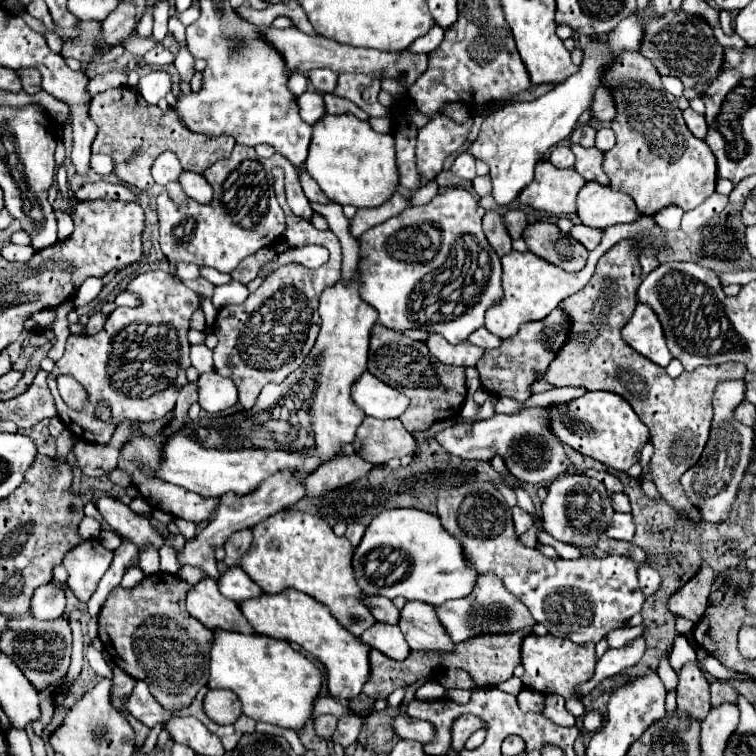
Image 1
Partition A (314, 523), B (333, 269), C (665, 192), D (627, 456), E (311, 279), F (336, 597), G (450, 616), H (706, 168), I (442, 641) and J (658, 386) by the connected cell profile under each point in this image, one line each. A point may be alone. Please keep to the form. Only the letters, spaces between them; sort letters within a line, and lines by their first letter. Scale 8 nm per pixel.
A F
B E
C H
D
G
I
J

